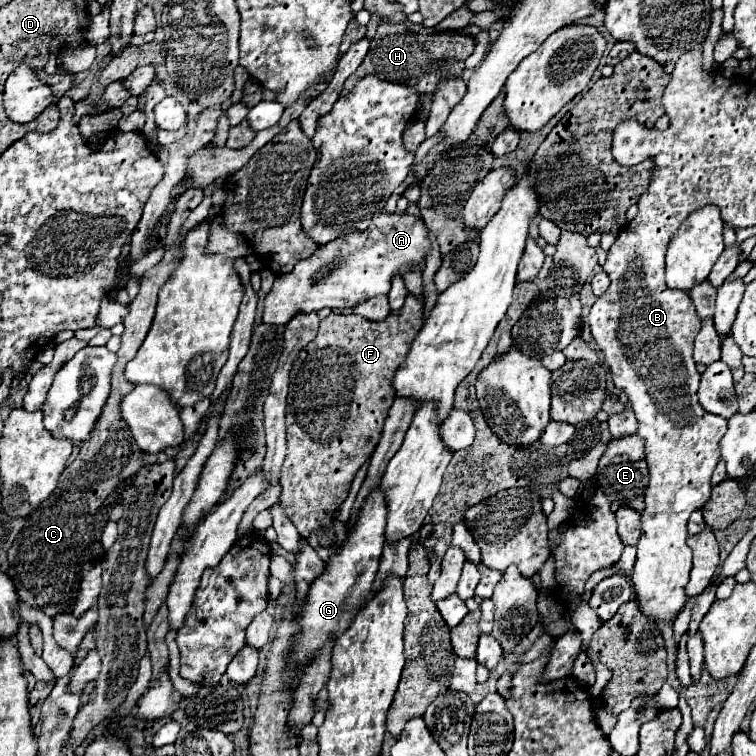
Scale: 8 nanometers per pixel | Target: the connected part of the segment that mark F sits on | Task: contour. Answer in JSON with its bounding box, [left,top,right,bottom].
[282,293,424,537]

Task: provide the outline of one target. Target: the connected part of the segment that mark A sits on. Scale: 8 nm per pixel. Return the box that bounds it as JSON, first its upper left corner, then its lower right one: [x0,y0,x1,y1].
[262,213,430,325]

